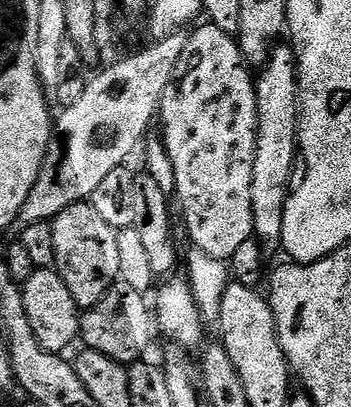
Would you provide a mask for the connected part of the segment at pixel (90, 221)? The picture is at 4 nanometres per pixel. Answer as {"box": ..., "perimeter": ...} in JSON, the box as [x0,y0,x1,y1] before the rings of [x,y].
{"box":[52,201,120,309],"perimeter":[[[84,201],[70,205],[52,220],[55,233],[55,270],[58,277],[67,285],[71,297],[75,297],[78,308],[88,309],[99,305],[103,297],[113,288],[114,283],[120,280],[119,273],[119,241],[117,240],[118,228],[107,225],[99,213],[95,213],[92,202]]]}

